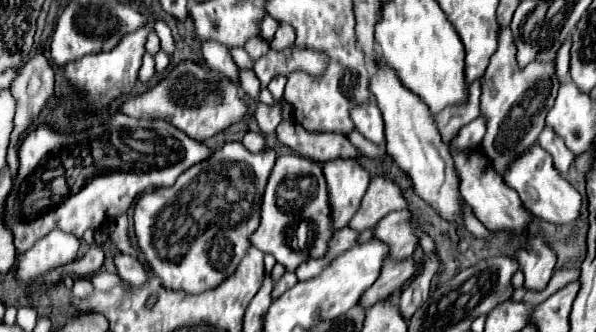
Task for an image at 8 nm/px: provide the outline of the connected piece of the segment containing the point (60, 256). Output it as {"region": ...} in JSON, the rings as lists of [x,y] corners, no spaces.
{"region":[[[60,230],[50,232],[34,248],[18,256],[16,276],[20,280],[34,280],[42,276],[42,272],[52,272],[54,268],[66,266],[78,258],[80,240],[76,236],[64,234]]]}

